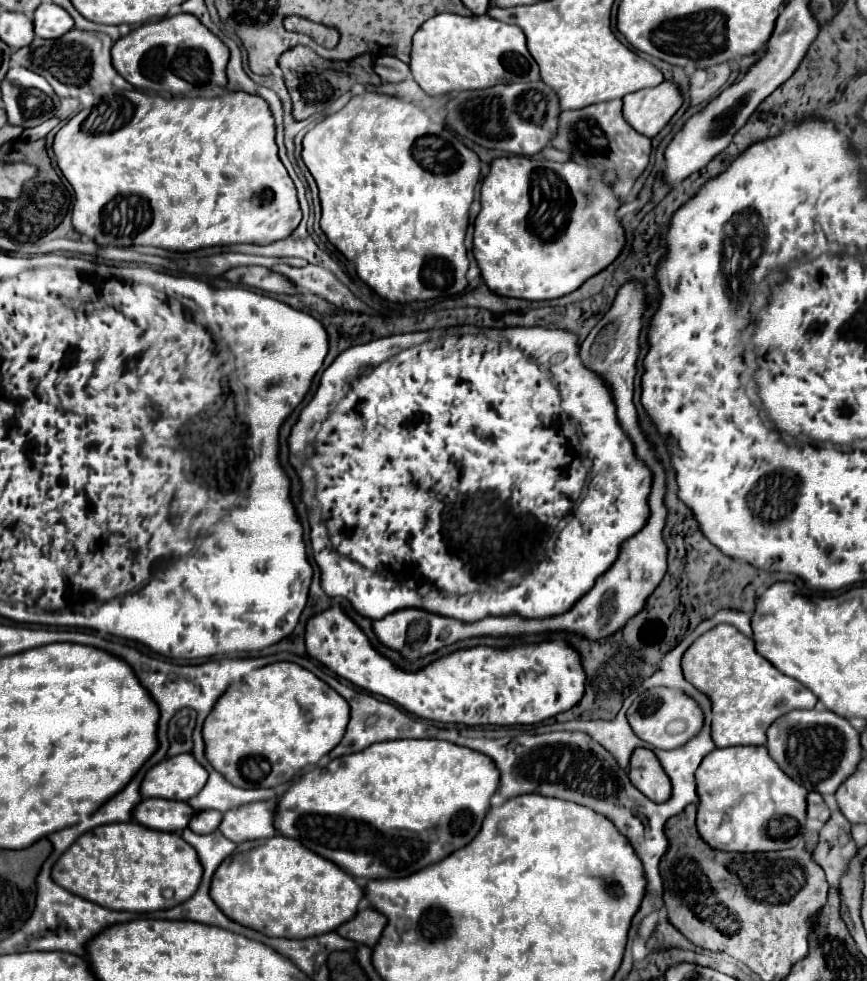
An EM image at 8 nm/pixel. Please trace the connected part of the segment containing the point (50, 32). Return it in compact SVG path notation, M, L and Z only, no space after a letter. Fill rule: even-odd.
M43 1L35 9L33 27L35 27L37 37L55 39L55 37L61 37L63 33L67 33L67 29L73 29L73 19L59 5L55 5L51 1Z

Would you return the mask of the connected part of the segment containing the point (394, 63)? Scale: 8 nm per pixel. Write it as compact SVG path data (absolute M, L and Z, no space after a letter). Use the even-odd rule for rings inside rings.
M387 55L377 57L373 69L383 81L389 81L389 83L401 83L411 75L407 63L403 63L401 59L395 59L395 57L387 57Z

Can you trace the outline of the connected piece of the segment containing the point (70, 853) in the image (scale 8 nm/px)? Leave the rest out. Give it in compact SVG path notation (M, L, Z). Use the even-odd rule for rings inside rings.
M109 823L109 825L101 825L95 827L87 833L83 833L53 865L51 877L55 883L59 883L59 887L87 899L93 901L97 905L103 905L107 909L115 909L115 911L157 911L157 909L171 909L183 901L187 901L187 897L191 897L191 893L195 893L195 889L199 887L203 869L199 863L199 857L195 853L195 849L191 849L191 845L187 845L179 833L163 833L163 831L153 831L147 827L141 827L139 823ZM171 889L173 897L165 899L163 891Z

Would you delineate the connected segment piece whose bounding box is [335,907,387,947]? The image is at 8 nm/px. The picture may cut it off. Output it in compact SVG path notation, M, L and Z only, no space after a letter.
M367 907L363 911L359 911L351 921L347 921L345 925L341 925L335 931L341 937L345 937L345 939L351 939L355 943L373 947L379 941L379 937L381 937L381 931L385 927L385 921L387 919L381 913L377 913L375 909Z

